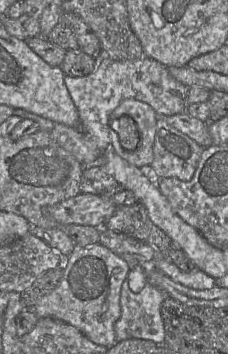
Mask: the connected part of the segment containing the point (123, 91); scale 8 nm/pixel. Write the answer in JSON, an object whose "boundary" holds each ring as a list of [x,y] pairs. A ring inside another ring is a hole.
{"boundary":[[[106,54],[96,59],[92,73],[83,77],[65,75],[64,81],[78,110],[79,124],[70,127],[54,123],[50,134],[53,140],[71,153],[83,168],[99,164],[99,160],[102,160],[111,149],[110,115],[121,102],[135,99],[150,105],[159,117],[172,116],[186,112],[190,88],[173,78],[168,67],[154,59],[145,57],[120,60]]]}

